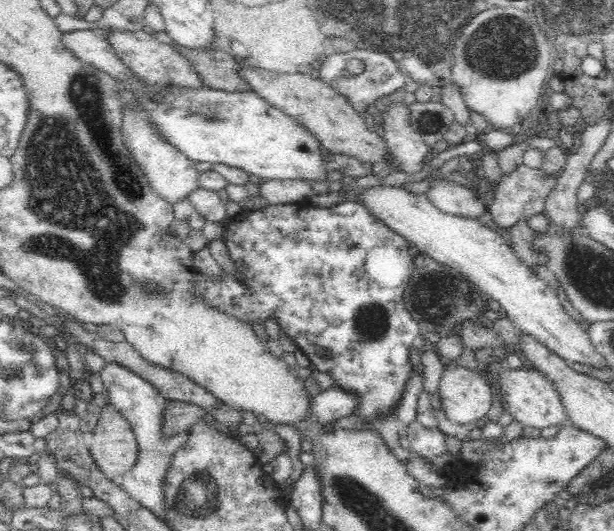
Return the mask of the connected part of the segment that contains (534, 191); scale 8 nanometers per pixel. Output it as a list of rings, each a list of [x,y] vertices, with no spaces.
[[[520,165],[512,173],[502,175],[498,185],[494,187],[494,199],[491,201],[488,221],[492,221],[509,232],[520,221],[521,218],[529,218],[544,211],[544,201],[552,187],[556,185],[556,178],[544,178],[538,174],[538,169],[531,169],[525,165]]]

